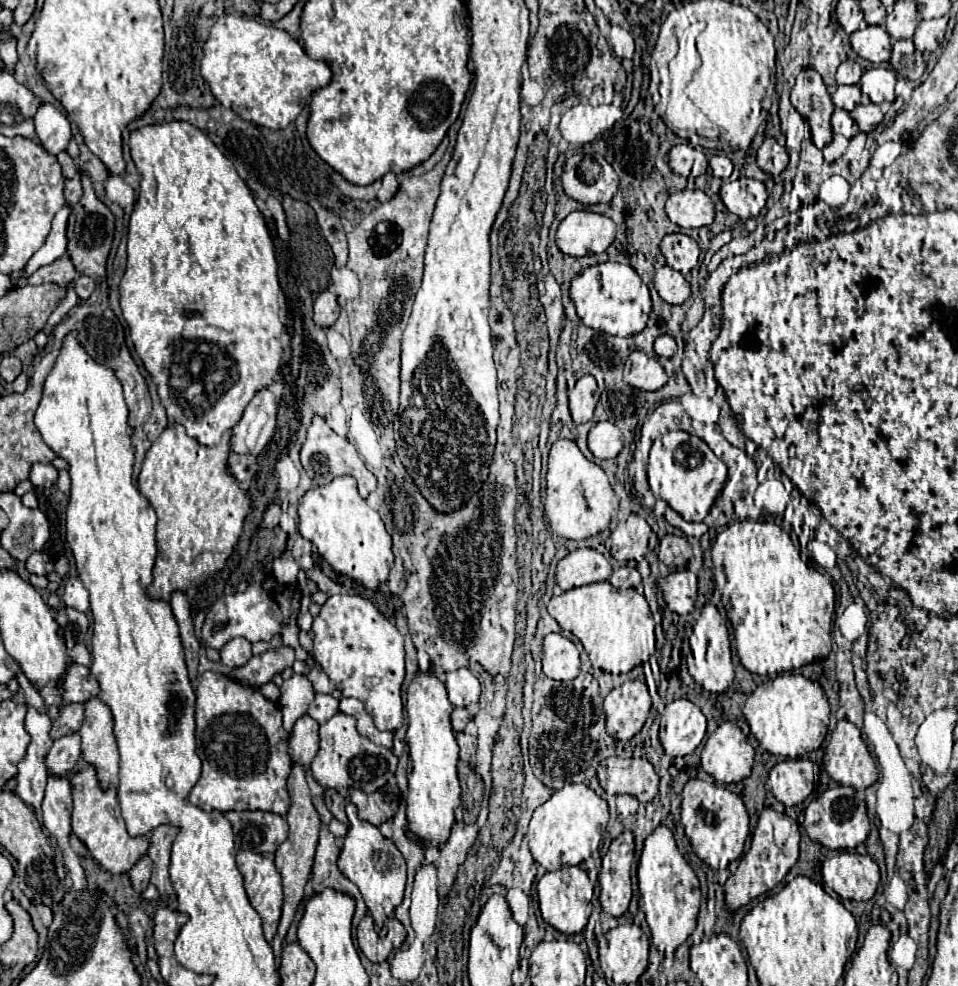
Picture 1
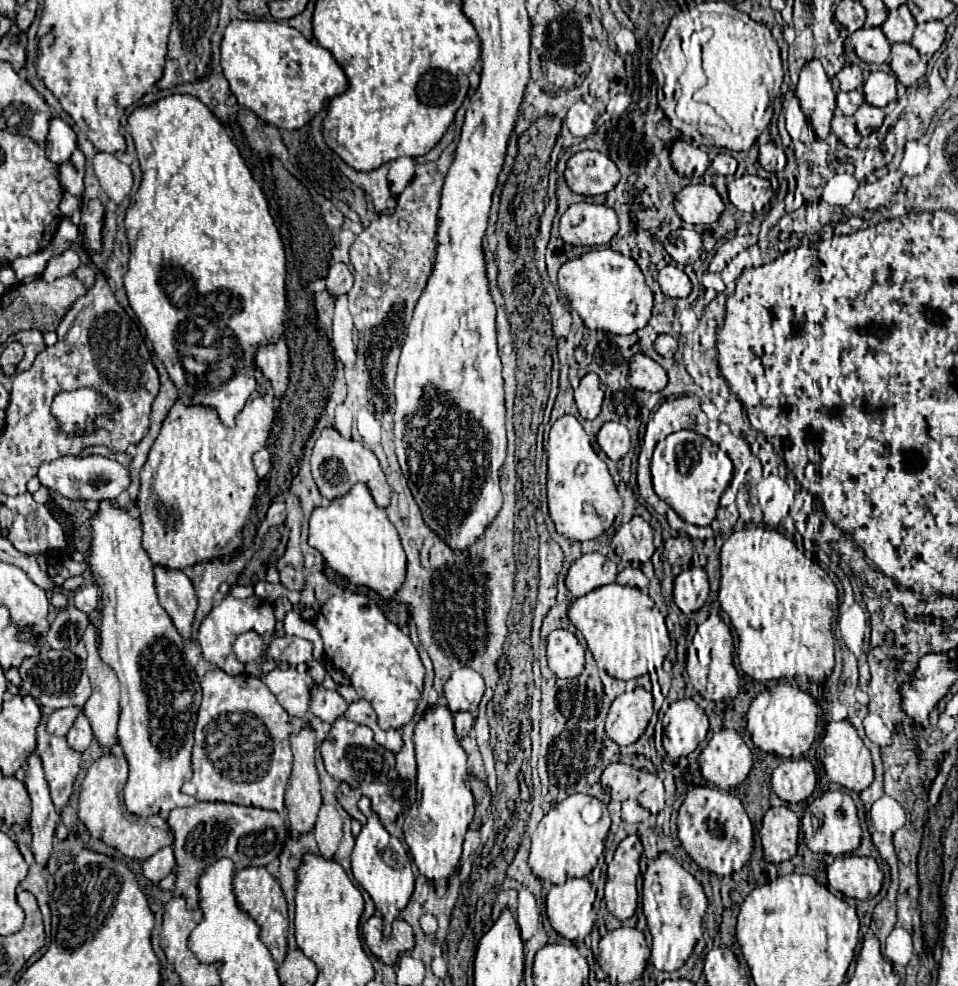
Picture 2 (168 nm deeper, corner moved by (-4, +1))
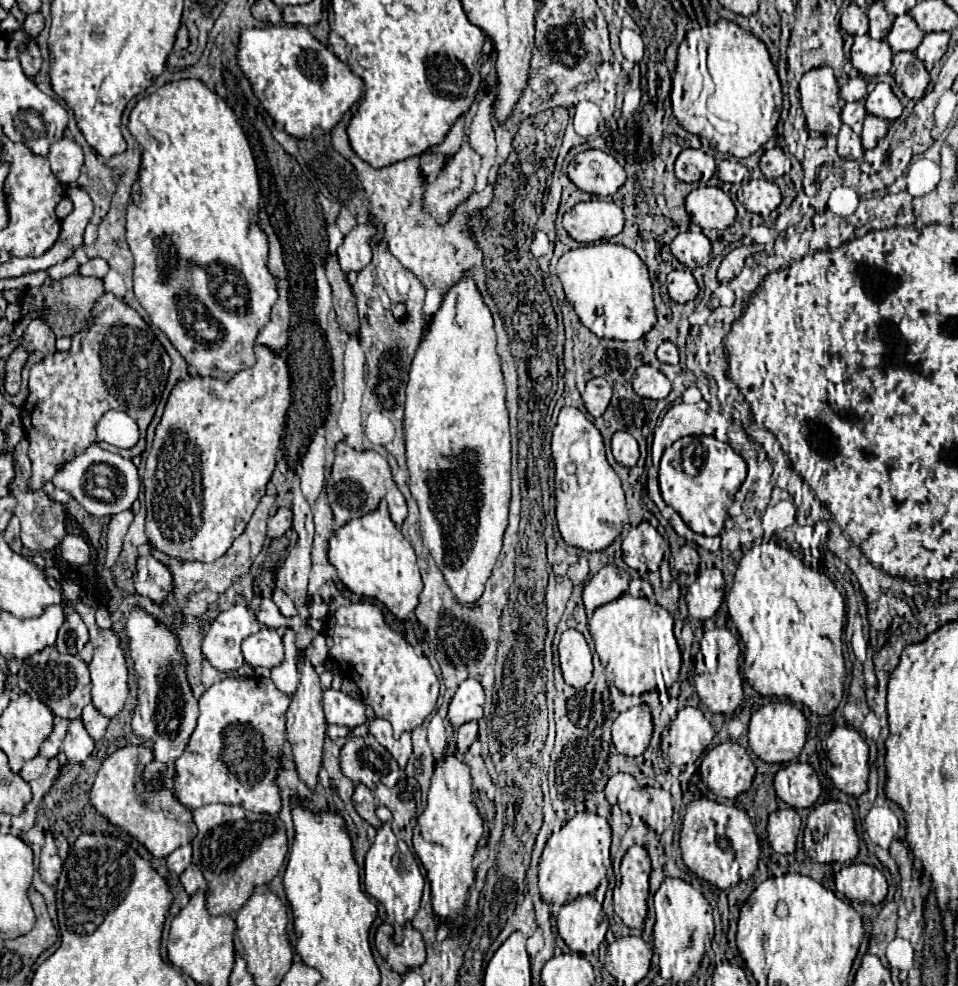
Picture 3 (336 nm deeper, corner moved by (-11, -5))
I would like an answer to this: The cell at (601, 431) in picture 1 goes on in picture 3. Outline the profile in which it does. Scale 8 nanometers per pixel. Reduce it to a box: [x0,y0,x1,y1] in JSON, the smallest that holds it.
[612,432,638,466]

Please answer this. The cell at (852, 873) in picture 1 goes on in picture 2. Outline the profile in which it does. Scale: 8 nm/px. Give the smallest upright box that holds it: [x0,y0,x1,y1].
[827,856,883,900]

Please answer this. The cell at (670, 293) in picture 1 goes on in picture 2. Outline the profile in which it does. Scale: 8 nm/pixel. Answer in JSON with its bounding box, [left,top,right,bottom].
[659,266,691,298]

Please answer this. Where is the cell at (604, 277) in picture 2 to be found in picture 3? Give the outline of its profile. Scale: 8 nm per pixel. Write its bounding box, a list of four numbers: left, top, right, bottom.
[556,242,656,342]

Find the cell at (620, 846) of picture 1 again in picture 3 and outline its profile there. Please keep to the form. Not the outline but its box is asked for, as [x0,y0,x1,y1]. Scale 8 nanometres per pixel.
[614,846,650,928]

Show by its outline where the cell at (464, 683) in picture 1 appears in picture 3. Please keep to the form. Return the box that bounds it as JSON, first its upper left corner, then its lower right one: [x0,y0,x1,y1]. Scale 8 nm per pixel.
[448,678,484,728]

